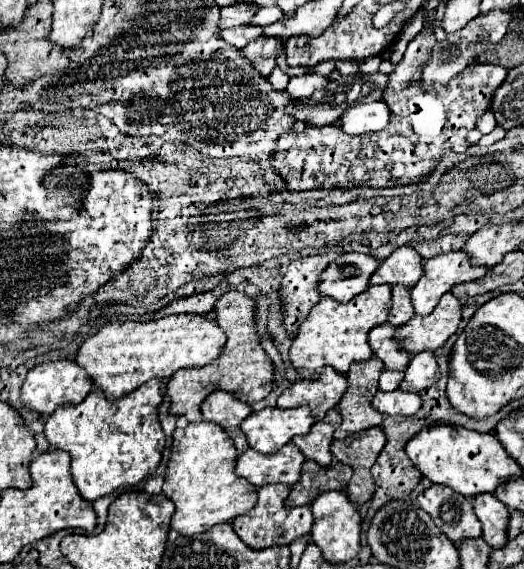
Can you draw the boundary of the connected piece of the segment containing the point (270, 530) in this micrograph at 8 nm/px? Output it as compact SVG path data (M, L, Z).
M268 484L268 486L262 486L258 490L258 504L248 514L238 516L232 522L234 532L240 536L240 540L244 540L250 548L262 550L262 548L268 548L268 546L274 546L274 544L284 546L284 544L290 544L294 538L310 534L312 524L314 524L314 516L312 516L310 506L288 508L284 504L288 494L290 494L290 486L286 486L286 484Z

